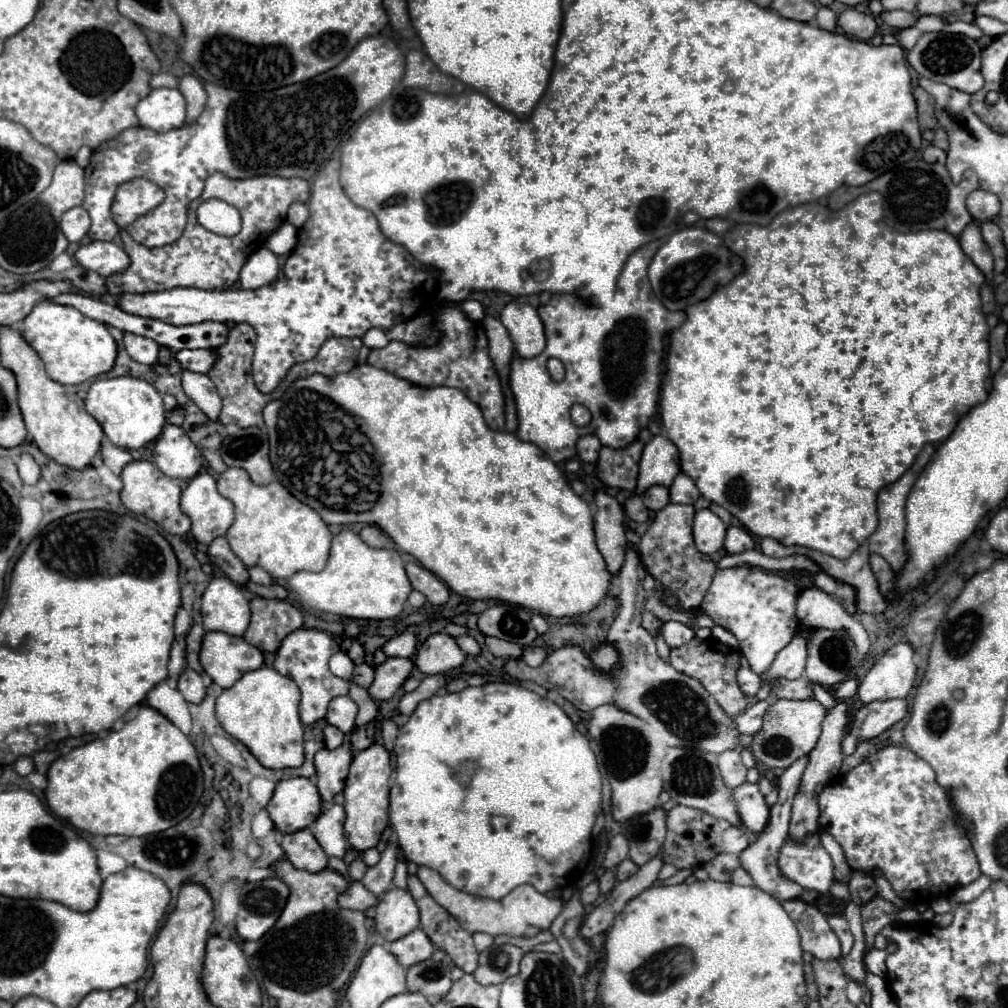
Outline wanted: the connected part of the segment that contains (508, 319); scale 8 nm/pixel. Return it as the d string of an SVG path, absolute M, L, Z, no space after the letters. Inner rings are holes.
M510 302L502 310L500 320L522 358L538 356L544 350L544 326L540 324L536 308L526 302Z

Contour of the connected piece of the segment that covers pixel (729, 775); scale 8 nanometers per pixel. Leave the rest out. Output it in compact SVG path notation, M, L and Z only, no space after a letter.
M726 750L718 754L718 766L722 780L728 788L736 788L742 782L746 782L746 768L740 760L740 750Z

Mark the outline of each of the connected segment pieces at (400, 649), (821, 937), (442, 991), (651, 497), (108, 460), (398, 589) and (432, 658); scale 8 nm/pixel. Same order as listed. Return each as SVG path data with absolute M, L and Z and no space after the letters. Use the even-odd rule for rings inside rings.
M408 632L400 634L400 636L392 638L392 640L388 640L382 650L384 650L384 654L388 658L392 658L392 656L410 658L414 654L414 650L416 650L416 638L414 638L414 634L408 634Z
M786 900L782 902L782 906L800 932L800 944L804 952L810 952L820 960L840 958L840 942L828 926L826 914L818 906L804 900Z
M424 960L424 962L408 968L406 984L408 984L410 992L420 992L428 998L430 1004L436 1004L448 994L450 986L452 986L450 968L442 962Z
M652 486L652 488L648 488L644 492L644 504L650 510L658 512L660 508L664 508L668 504L668 490L664 486Z
M102 440L100 456L102 456L104 464L106 464L114 474L120 474L120 472L122 472L122 468L132 460L132 456L130 456L130 452L128 452L128 450L118 448L118 446L110 444L108 440Z
M342 530L332 538L330 558L322 572L296 572L286 586L296 592L308 608L358 620L396 618L412 592L398 552L370 548L352 530Z
M434 634L426 638L416 654L416 666L422 674L442 674L462 666L466 654L458 648L456 640L448 634Z

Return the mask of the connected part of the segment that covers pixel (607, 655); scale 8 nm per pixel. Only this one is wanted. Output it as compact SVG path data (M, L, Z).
M600 644L592 652L592 662L596 668L612 668L612 664L618 664L618 652L616 648L608 648L608 644Z

